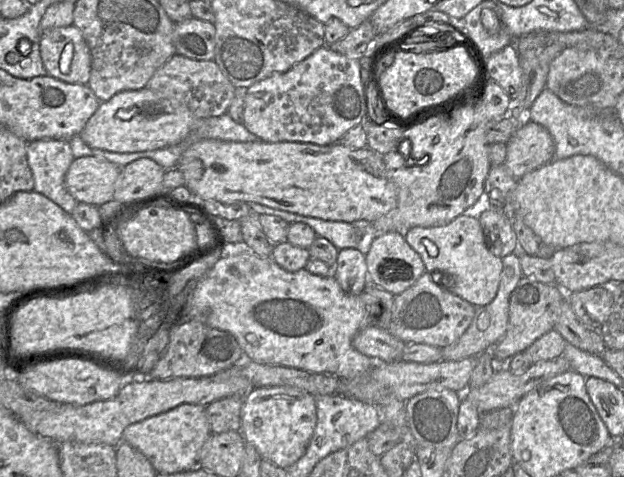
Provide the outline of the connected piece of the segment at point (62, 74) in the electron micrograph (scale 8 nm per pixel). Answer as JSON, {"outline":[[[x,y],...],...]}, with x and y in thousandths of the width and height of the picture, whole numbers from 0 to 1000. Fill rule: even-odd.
{"outline":[[[120,52],[66,67],[64,111],[75,157],[106,174],[141,176],[146,111]]]}

